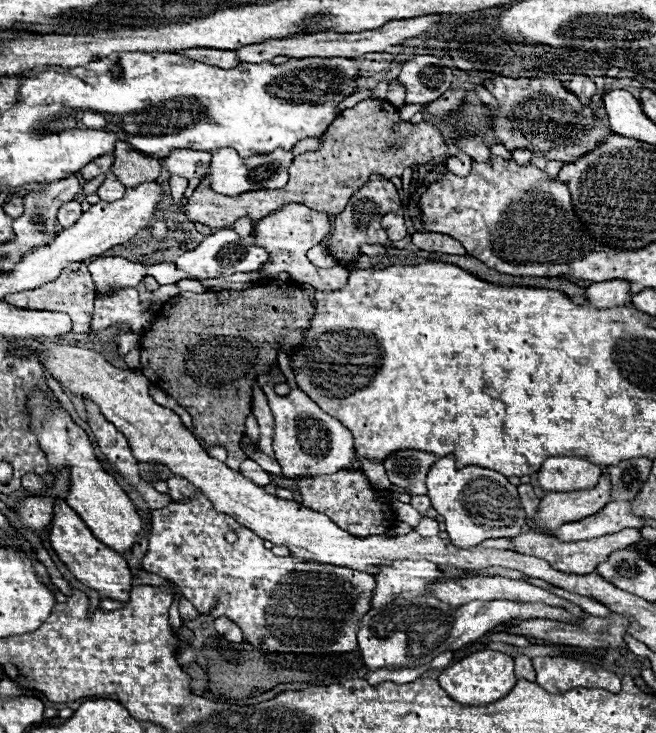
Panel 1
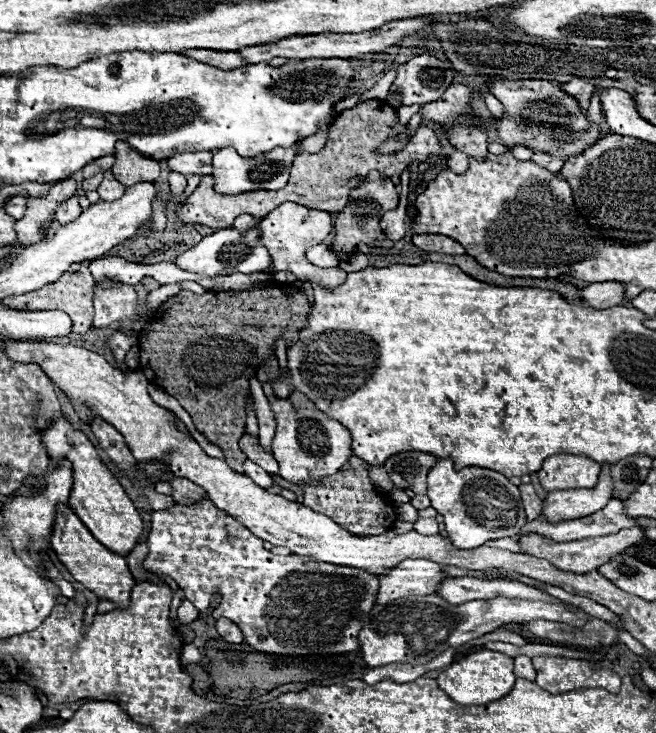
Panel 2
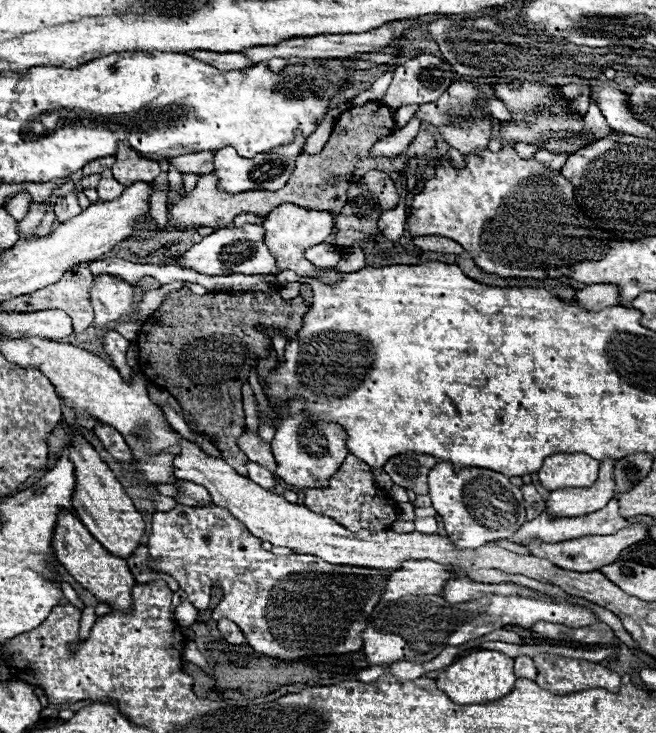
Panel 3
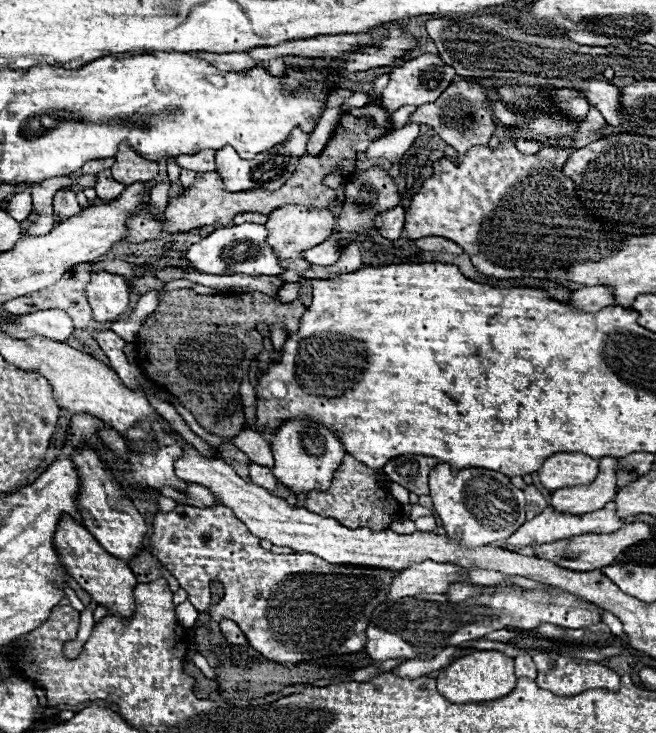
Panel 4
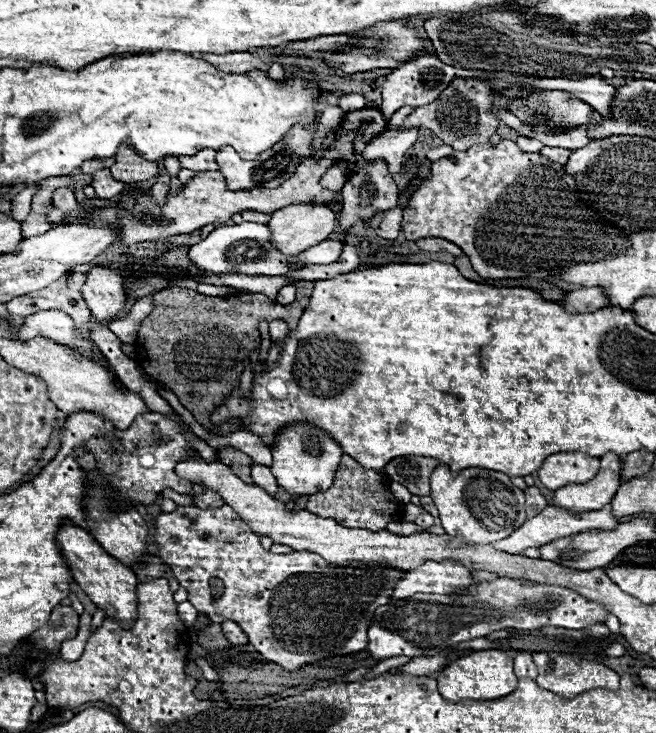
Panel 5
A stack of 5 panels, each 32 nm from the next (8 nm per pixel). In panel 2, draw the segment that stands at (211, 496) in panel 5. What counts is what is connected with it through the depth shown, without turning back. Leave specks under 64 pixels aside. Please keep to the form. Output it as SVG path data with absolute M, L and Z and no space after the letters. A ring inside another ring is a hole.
M172 478L170 484L174 488L172 498L178 504L194 504L194 502L200 502L202 498L208 498L206 490L202 490L200 486L196 486L192 482L186 482L186 478Z

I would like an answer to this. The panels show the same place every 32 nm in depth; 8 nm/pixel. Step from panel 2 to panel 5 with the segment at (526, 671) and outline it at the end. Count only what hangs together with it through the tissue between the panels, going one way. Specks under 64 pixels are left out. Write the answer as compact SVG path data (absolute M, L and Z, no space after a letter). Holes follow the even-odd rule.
M520 652L514 658L514 672L518 678L536 678L536 666L532 662L530 652Z

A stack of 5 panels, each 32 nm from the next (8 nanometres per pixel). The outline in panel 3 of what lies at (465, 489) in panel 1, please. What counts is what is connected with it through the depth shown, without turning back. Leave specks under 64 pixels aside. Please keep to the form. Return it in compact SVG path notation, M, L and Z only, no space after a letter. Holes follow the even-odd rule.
M440 462L428 474L432 506L444 522L448 538L460 548L478 548L488 542L504 540L526 522L524 498L520 488L510 484L508 476L486 468L454 470L452 464Z

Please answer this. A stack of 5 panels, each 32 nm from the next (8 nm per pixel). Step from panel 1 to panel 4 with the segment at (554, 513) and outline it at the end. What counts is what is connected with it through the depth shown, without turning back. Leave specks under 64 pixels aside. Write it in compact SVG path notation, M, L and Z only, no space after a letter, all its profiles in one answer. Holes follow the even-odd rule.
M618 458L600 460L600 474L590 486L570 486L552 494L552 508L564 514L586 514L604 508L616 496Z

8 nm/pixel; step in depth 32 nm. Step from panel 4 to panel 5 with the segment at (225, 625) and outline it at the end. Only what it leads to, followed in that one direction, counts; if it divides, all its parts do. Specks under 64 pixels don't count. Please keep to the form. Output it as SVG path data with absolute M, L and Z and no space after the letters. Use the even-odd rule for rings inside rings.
M222 622L222 630L224 630L224 636L232 644L246 644L248 642L248 636L242 632L242 628L236 622Z

